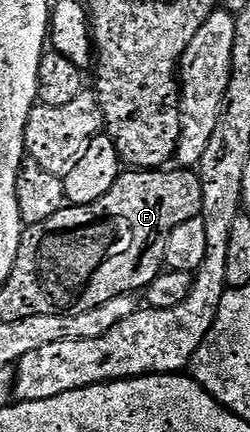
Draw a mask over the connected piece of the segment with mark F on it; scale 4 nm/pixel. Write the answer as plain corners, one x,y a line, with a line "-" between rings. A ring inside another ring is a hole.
192,169
121,170
114,189
100,200
104,212
94,213
92,220
75,227
56,227
46,231
38,253
34,255
34,275
44,301
50,307
50,315
87,315
90,309
106,305
110,297
143,292
159,277
164,267
166,237
174,233
178,225
202,215
202,185
199,174

